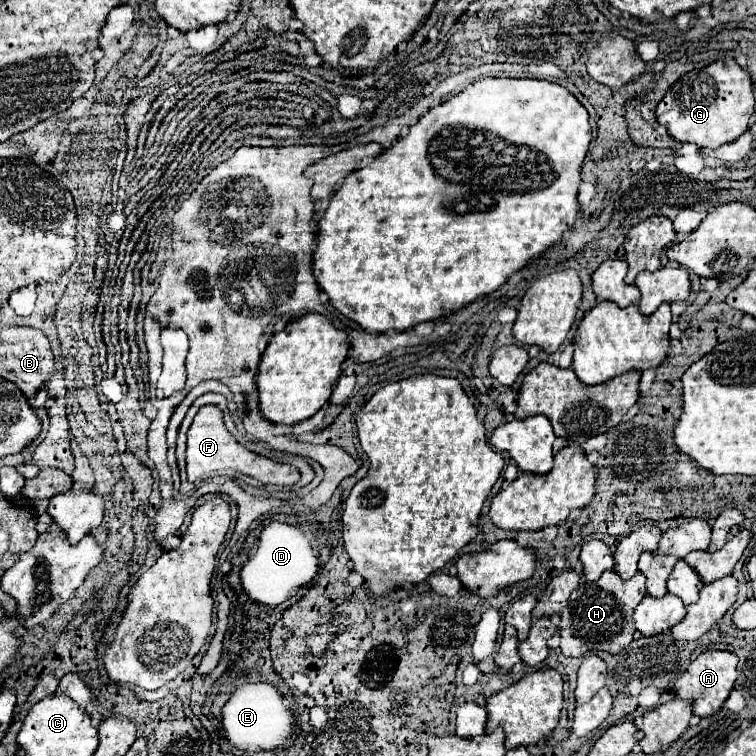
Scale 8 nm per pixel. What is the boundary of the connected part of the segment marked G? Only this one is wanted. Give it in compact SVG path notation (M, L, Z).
M721 59L715 61L701 71L685 73L661 99L657 105L657 123L667 127L669 135L681 143L695 143L701 149L717 149L725 143L735 141L749 129L749 119L755 113L755 95L753 95L753 81L747 71L743 71L735 59Z

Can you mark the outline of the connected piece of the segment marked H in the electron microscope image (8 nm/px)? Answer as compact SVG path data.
M615 571L603 573L597 581L587 583L581 581L579 587L571 593L559 621L559 635L561 635L561 653L565 657L583 657L595 651L607 651L617 655L633 641L633 609L641 603L647 595L645 591L645 577L639 571L629 581L623 581Z

